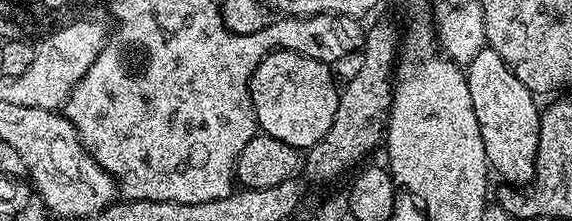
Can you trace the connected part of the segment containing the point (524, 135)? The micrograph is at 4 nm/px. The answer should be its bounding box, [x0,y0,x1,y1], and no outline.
[465,46,541,185]

